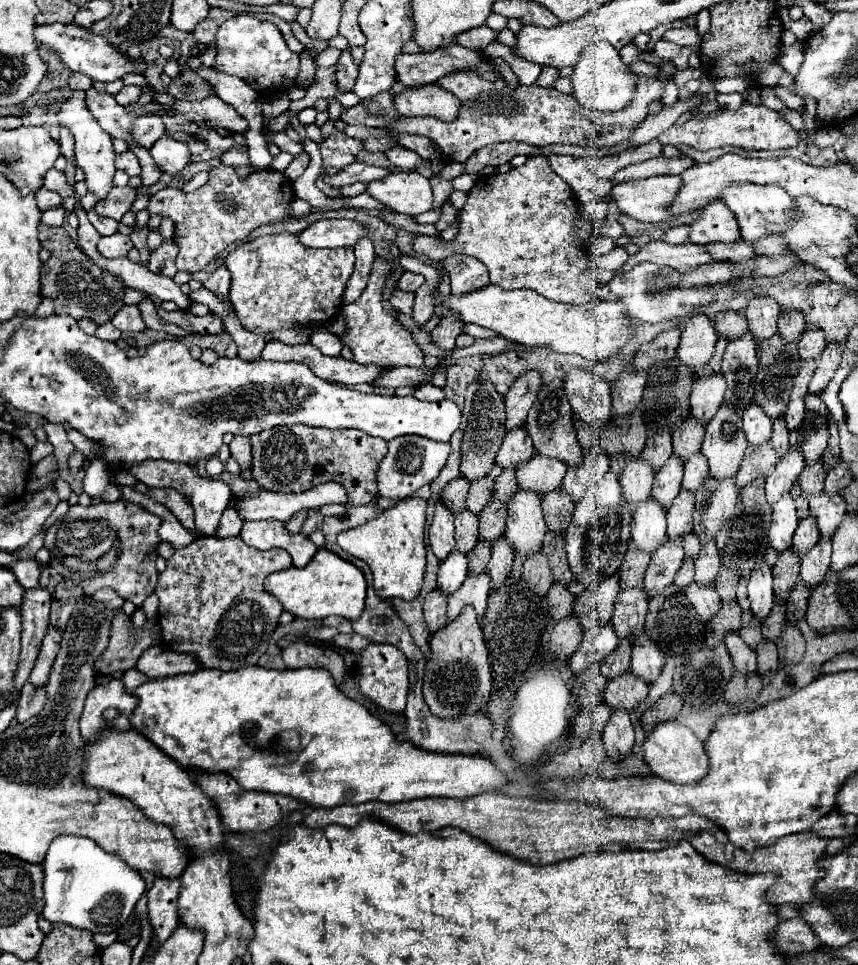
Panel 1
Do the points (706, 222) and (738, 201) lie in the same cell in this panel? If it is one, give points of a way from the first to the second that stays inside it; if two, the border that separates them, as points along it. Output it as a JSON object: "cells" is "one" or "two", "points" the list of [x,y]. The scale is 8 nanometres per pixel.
{"cells":"two","points":[[720,199],[726,205],[726,208],[731,209],[731,211],[734,213],[738,226],[740,227],[741,239]]}

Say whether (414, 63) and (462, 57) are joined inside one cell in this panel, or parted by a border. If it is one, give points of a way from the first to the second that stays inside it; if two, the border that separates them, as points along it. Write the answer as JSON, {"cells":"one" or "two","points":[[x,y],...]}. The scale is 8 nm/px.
{"cells":"one","points":[[422,59],[448,50]]}

